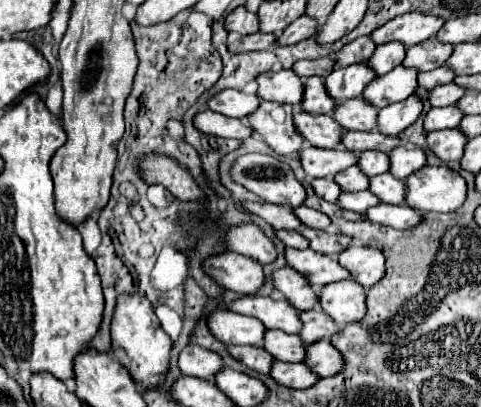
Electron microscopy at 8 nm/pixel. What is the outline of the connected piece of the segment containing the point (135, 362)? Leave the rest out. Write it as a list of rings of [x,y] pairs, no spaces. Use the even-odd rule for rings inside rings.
[[[118,294],[116,308],[112,314],[112,354],[116,360],[130,370],[132,378],[142,382],[142,388],[158,386],[164,382],[164,374],[168,372],[168,360],[170,360],[170,348],[172,340],[162,330],[160,320],[154,314],[154,306],[138,294]]]

